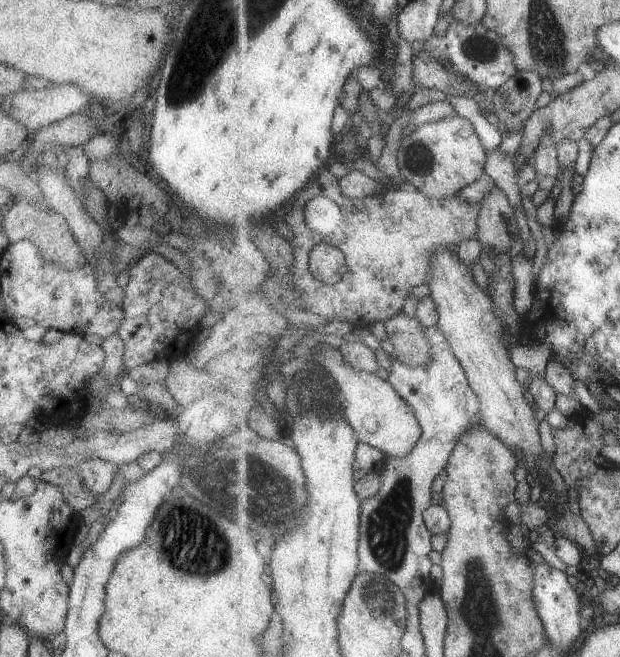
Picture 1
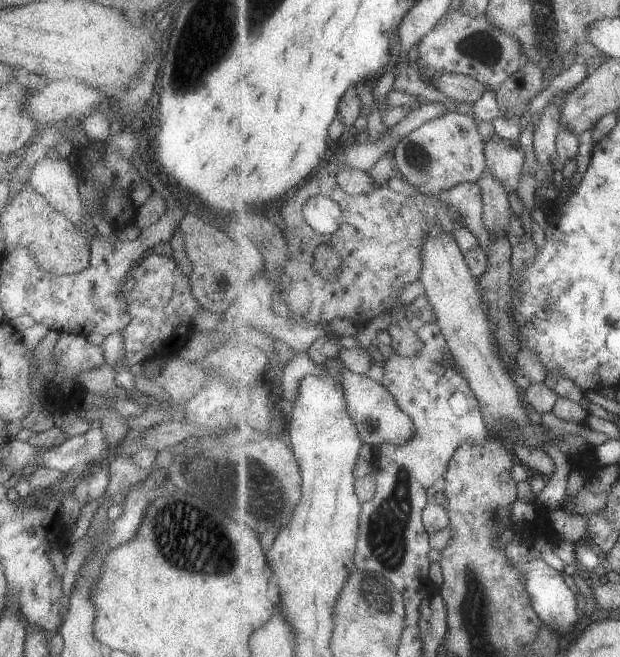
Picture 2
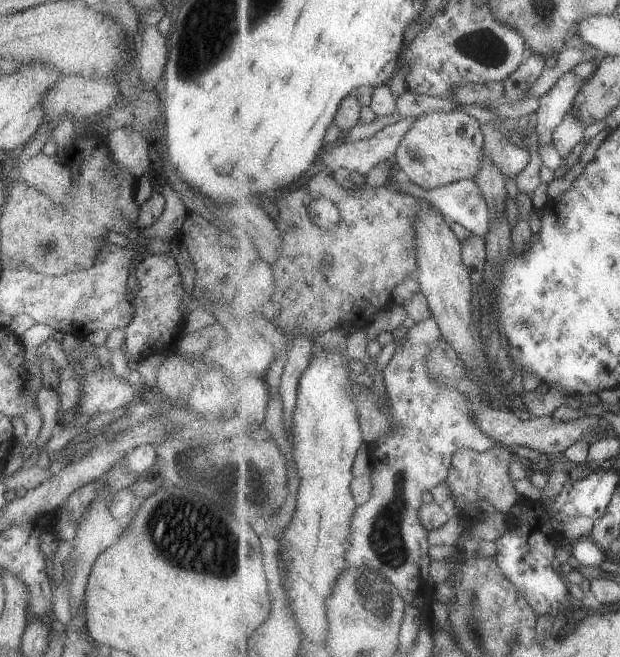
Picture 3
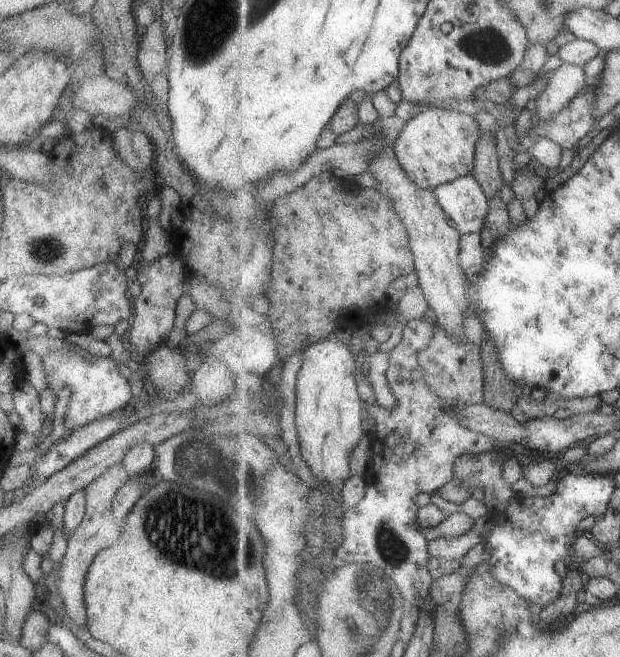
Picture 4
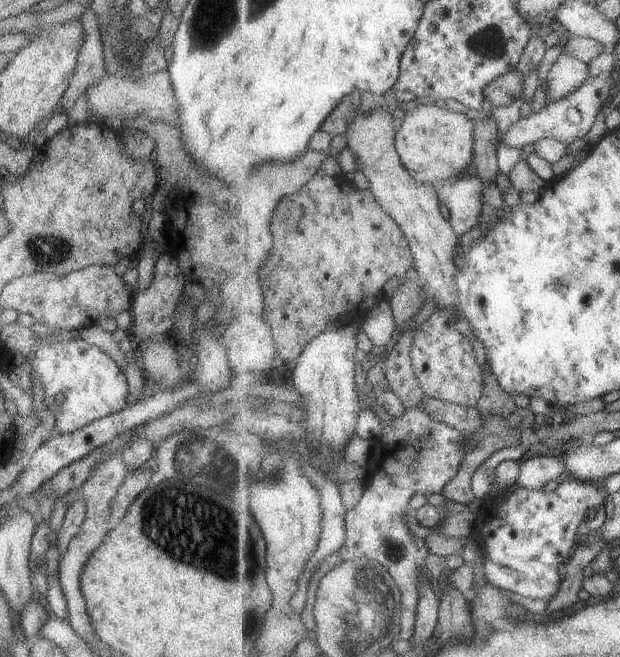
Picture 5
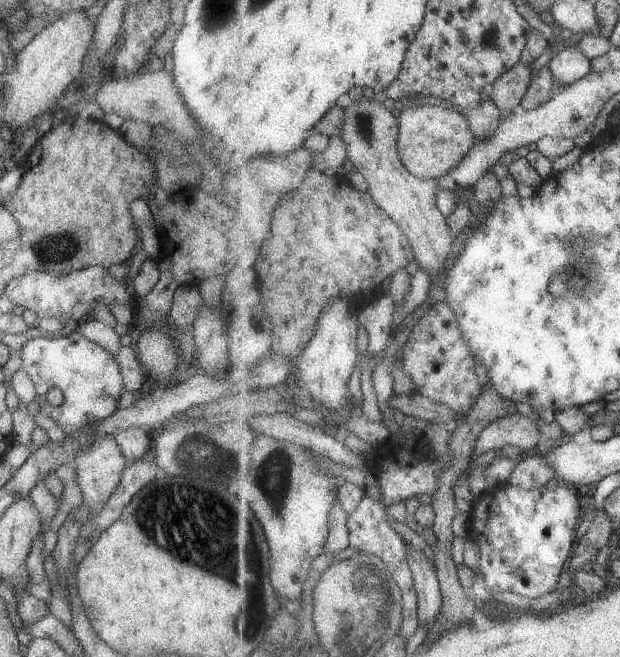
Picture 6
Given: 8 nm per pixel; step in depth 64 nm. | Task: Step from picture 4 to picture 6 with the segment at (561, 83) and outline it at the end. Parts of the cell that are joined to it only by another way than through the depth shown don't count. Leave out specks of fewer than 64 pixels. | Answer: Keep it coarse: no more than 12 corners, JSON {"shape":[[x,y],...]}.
{"shape":[[577,44],[547,66],[557,91],[591,73],[591,60]]}

